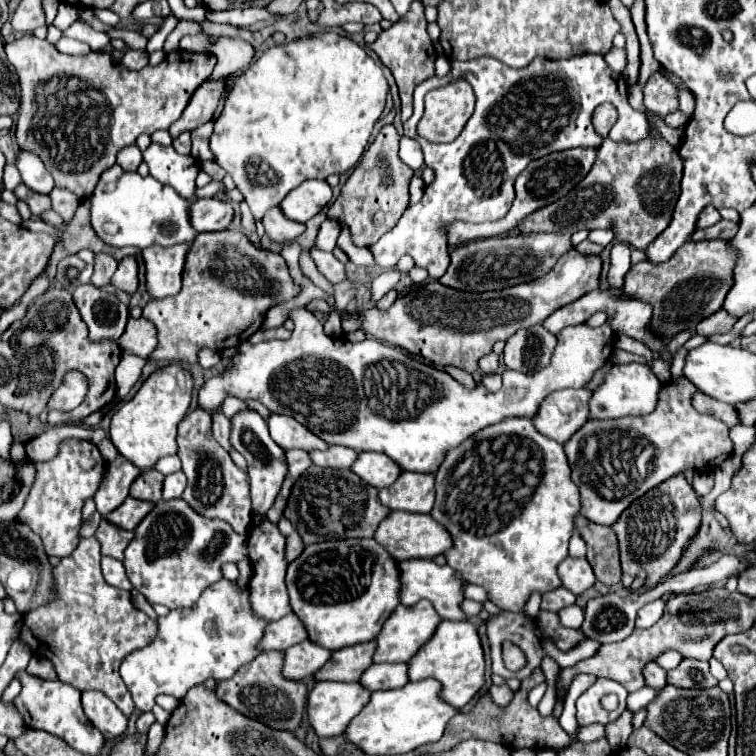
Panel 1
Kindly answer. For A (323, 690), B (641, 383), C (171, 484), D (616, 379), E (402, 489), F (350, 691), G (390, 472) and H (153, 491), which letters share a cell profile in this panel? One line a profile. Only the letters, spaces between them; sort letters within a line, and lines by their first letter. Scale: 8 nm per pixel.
A F
B D
C
E
G
H

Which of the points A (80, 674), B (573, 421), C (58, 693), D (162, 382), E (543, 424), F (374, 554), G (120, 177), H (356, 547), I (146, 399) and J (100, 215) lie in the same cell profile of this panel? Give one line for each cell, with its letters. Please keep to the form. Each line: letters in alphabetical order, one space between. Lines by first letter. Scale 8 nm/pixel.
A
B E
C
D I
F H
G J

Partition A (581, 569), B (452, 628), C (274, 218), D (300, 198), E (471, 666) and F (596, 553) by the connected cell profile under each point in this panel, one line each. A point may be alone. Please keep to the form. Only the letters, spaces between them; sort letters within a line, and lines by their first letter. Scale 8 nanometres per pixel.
A
B E
C
D
F

